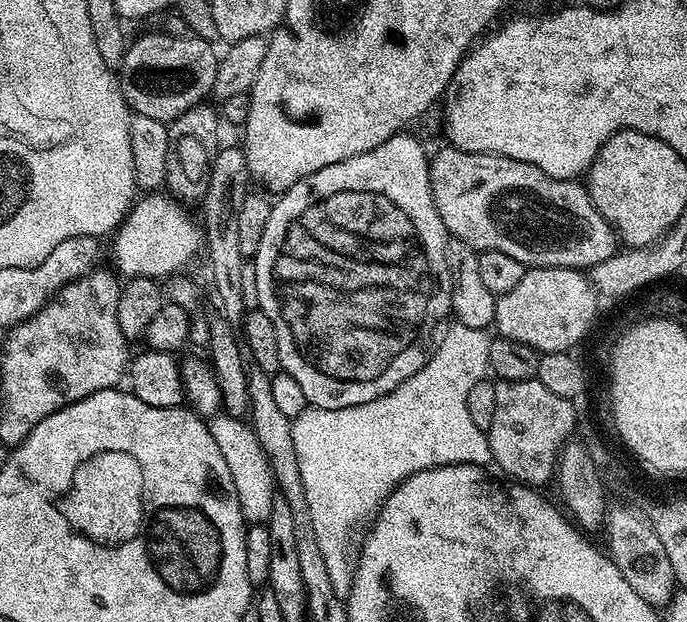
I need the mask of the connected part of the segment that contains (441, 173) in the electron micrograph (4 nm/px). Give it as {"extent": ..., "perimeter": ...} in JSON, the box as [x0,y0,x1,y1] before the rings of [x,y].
{"extent":[430,146,618,270],"perimeter":[[[444,146],[437,156],[433,155],[430,160],[430,186],[432,187],[432,197],[446,226],[449,237],[466,242],[466,246],[476,249],[477,253],[501,252],[510,254],[510,258],[518,258],[528,268],[579,268],[581,270],[592,270],[596,264],[605,262],[606,259],[616,254],[618,251],[618,237],[612,225],[602,218],[600,211],[594,206],[587,187],[579,179],[559,180],[542,170],[538,166],[527,164],[521,160],[513,160],[511,156],[496,156],[492,152],[465,152],[459,148]]]}

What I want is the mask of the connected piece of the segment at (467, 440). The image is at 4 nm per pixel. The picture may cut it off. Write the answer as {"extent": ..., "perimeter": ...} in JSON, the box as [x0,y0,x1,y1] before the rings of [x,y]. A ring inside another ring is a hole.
{"extent":[292,322,492,593],"perimeter":[[[452,322],[449,323],[448,333],[442,338],[438,350],[434,350],[426,366],[422,366],[418,374],[406,378],[393,392],[387,392],[382,398],[374,398],[374,402],[338,410],[309,406],[301,416],[292,420],[294,450],[298,470],[301,471],[302,486],[305,488],[306,504],[336,593],[347,593],[352,587],[354,549],[358,544],[356,531],[360,527],[363,529],[375,517],[384,505],[384,500],[396,489],[396,485],[427,468],[447,464],[484,466],[492,460],[487,435],[481,428],[474,426],[470,410],[466,406],[470,389],[489,375],[489,358],[490,336],[485,329]]]}

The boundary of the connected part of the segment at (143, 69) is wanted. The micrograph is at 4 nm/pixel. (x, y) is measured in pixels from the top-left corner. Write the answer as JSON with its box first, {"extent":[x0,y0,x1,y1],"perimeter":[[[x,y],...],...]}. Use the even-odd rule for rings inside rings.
{"extent":[118,30,218,122],"perimeter":[[[162,30],[148,32],[145,36],[138,37],[133,44],[131,41],[127,45],[124,62],[118,69],[118,83],[129,109],[138,116],[171,122],[188,112],[195,104],[201,103],[211,93],[216,81],[218,52],[212,48],[214,47],[209,41],[195,34],[170,37]]]}

